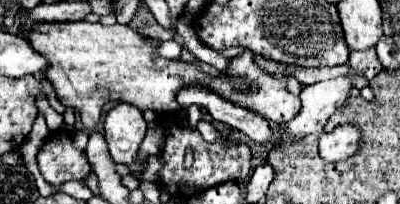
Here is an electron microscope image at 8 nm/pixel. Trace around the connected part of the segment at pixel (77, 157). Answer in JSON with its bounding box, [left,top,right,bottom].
[38,129,90,187]

